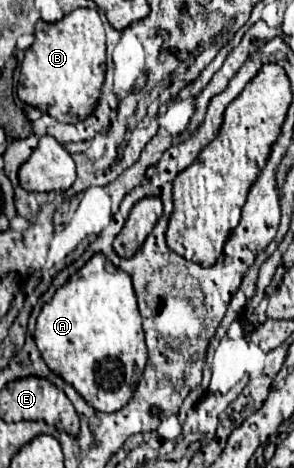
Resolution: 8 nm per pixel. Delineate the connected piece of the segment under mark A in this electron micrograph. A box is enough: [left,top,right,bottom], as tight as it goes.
[35,255,147,413]

